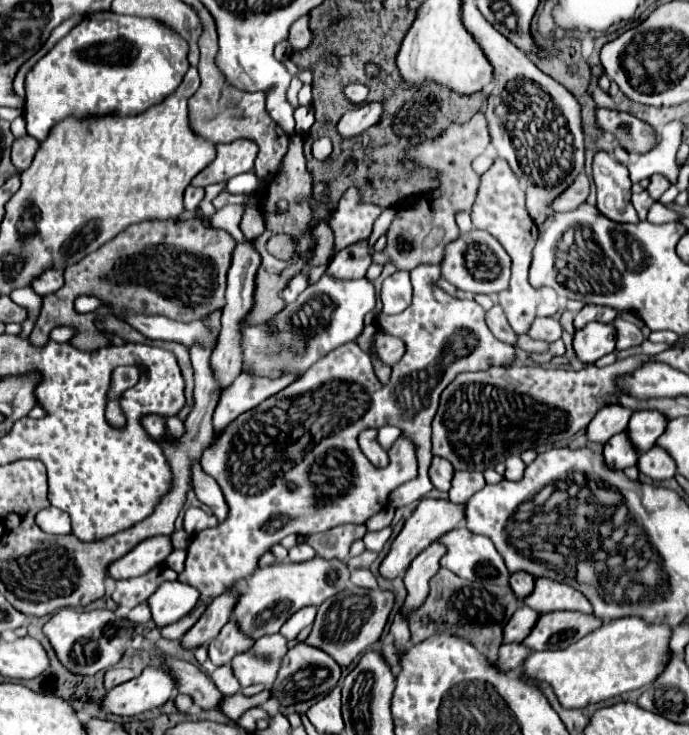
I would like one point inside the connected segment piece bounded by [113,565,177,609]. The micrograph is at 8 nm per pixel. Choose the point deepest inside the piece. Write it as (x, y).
(128, 592)

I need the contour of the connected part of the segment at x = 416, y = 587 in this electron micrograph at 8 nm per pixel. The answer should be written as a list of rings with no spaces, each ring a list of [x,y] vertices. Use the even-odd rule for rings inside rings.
[[[433,543],[431,547],[421,551],[409,565],[403,579],[407,587],[407,599],[401,613],[405,619],[409,619],[409,615],[417,611],[429,597],[429,579],[439,571],[439,559],[443,553],[445,549],[439,547],[439,543]]]

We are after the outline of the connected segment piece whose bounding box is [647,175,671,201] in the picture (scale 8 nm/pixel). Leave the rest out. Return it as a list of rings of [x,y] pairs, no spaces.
[[[653,175],[653,177],[651,177],[651,183],[649,183],[649,187],[647,187],[647,191],[649,191],[649,195],[657,201],[659,195],[661,195],[669,185],[671,185],[671,183],[669,183],[669,179],[667,179],[665,175]]]

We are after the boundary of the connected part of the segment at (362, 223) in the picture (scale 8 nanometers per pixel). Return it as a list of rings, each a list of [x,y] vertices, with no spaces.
[[[347,191],[337,207],[337,211],[329,219],[329,227],[333,231],[335,243],[333,249],[341,251],[349,245],[355,245],[371,235],[373,221],[379,217],[381,209],[375,205],[357,203],[357,193]]]

